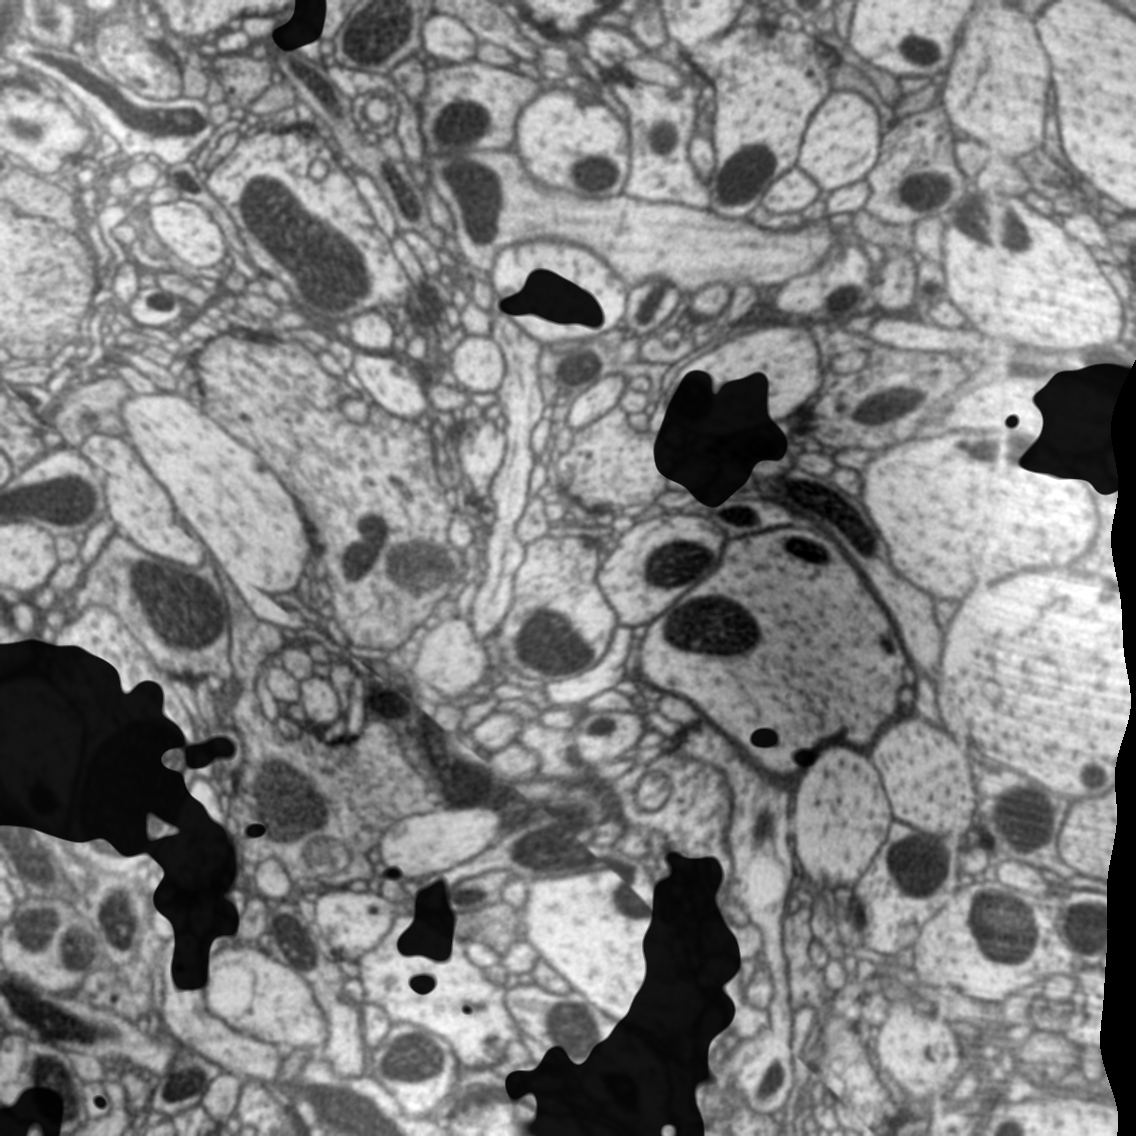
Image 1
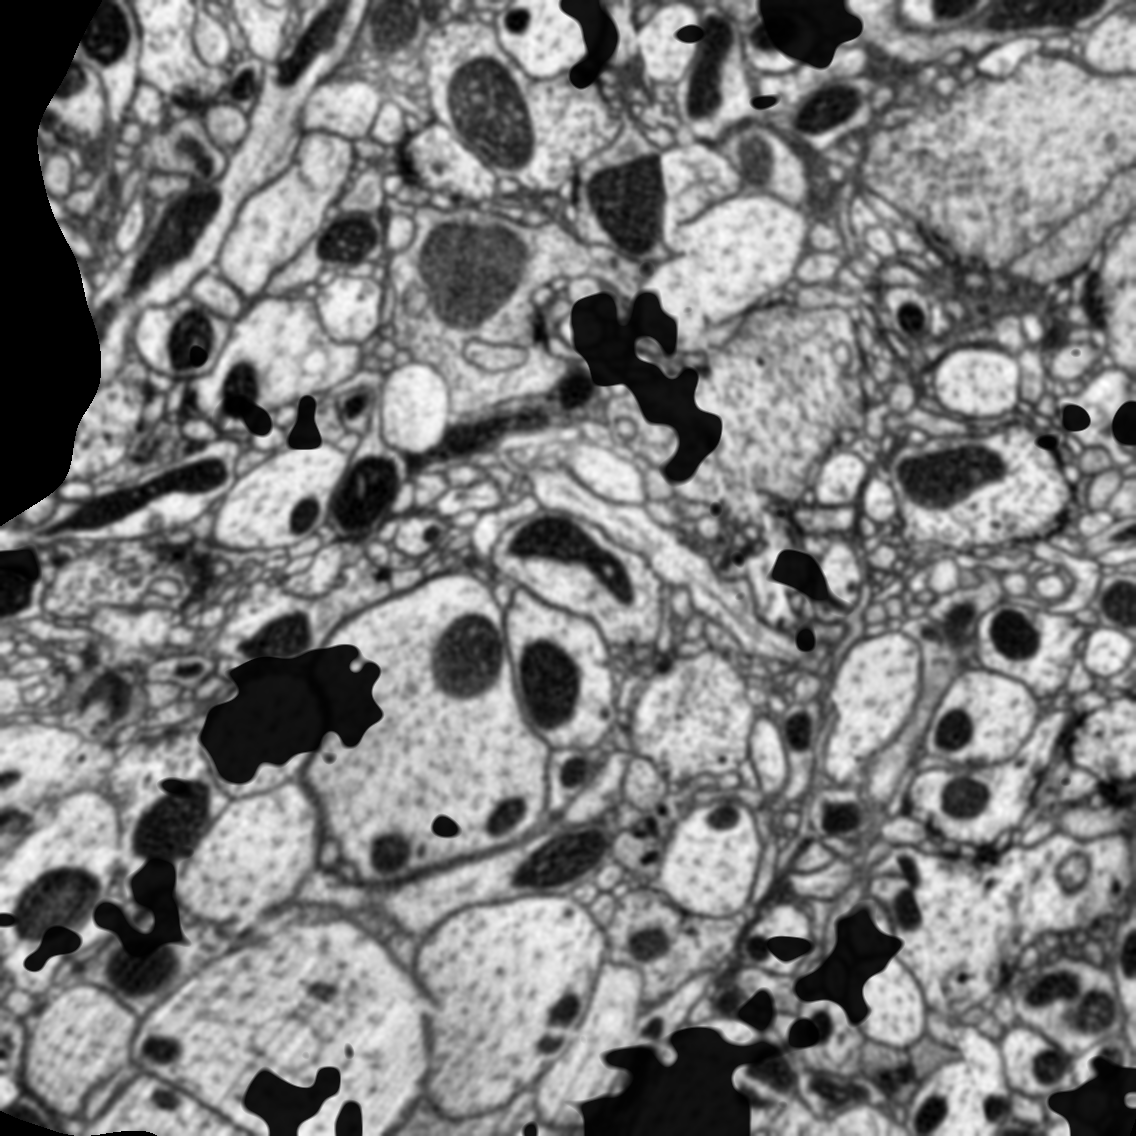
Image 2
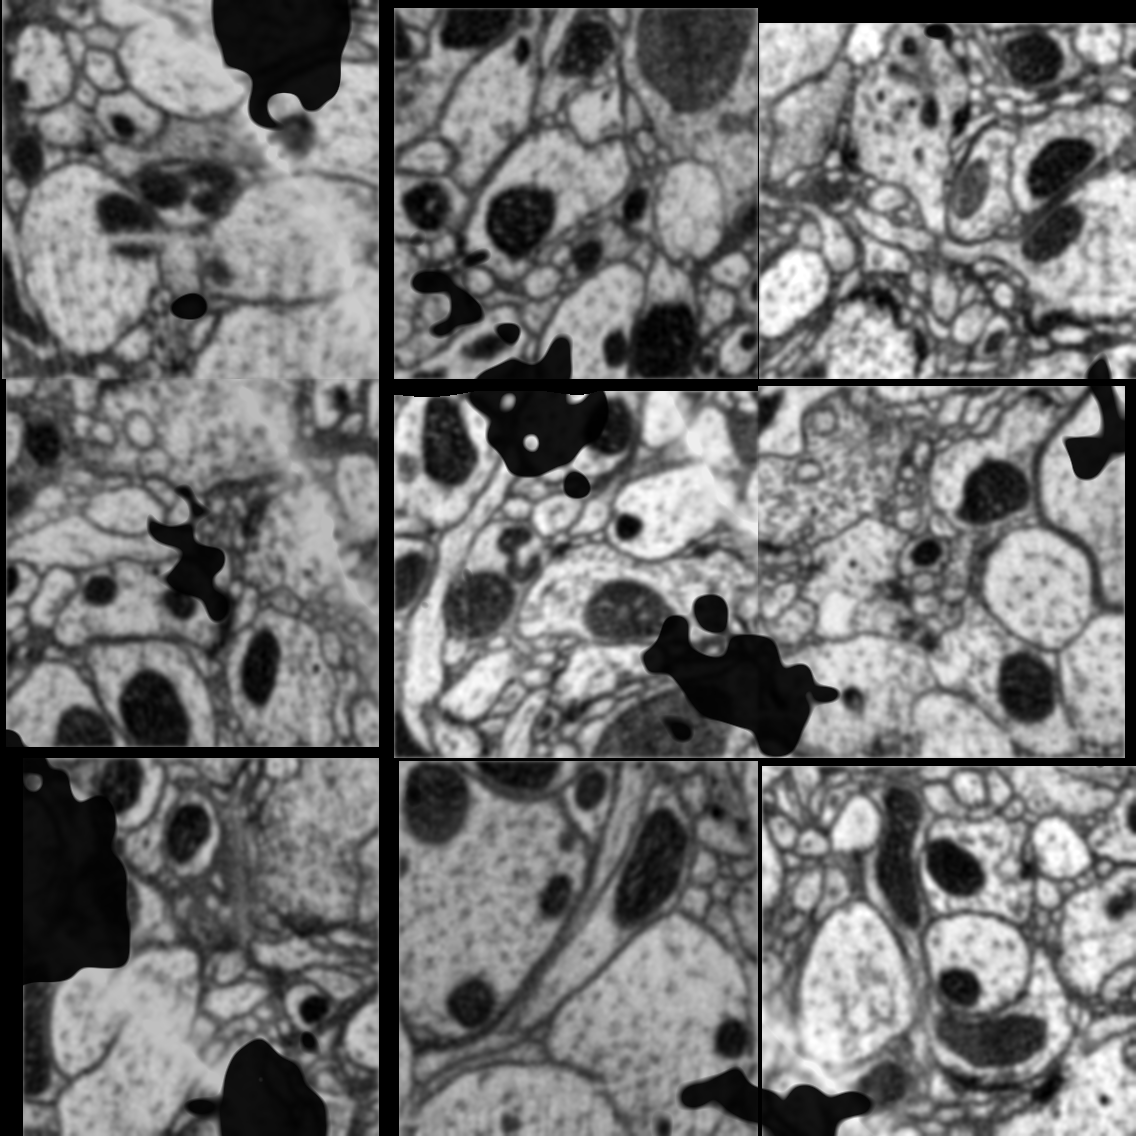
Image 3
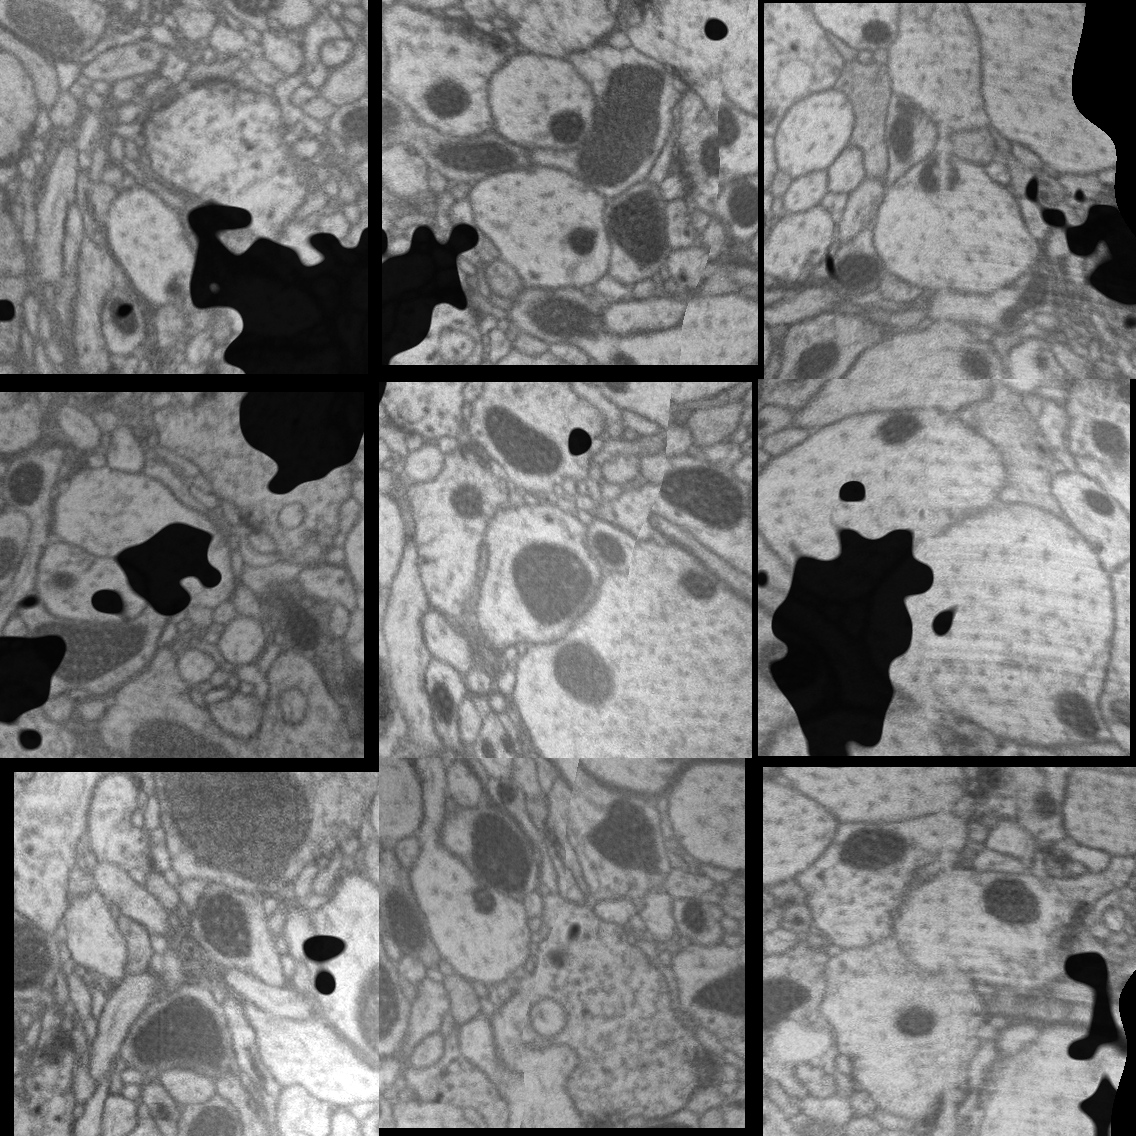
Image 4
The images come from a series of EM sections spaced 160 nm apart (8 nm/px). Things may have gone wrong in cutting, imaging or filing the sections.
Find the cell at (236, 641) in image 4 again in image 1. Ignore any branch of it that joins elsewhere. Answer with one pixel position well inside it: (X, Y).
(319, 700)

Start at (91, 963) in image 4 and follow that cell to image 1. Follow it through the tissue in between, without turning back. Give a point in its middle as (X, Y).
(184, 1011)

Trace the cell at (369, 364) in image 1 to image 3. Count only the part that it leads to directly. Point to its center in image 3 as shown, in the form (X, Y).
(336, 381)

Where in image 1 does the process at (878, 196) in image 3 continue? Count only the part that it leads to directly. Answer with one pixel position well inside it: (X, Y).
(142, 175)

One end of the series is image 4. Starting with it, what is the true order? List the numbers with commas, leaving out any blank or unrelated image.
4, 3, 2, 1

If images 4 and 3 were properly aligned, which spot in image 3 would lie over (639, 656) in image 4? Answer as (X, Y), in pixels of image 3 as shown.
(449, 853)

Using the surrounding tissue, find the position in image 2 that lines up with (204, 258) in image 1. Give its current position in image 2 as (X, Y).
(949, 383)

